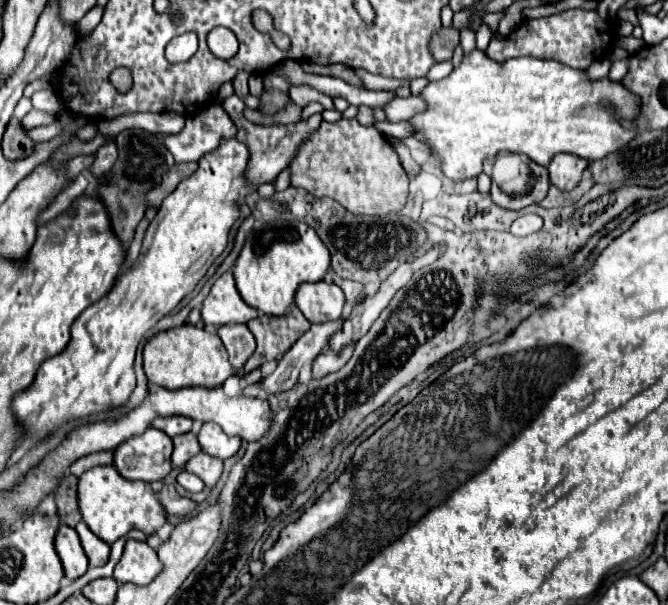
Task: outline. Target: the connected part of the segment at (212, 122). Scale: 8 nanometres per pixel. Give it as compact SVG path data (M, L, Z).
M208 105L208 109L198 111L188 117L186 127L178 135L168 135L164 139L166 147L172 151L178 163L198 161L204 153L210 153L220 143L220 137L236 135L236 125L222 109L222 105Z

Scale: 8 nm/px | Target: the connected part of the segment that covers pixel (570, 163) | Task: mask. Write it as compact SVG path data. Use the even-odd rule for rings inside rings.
M556 155L548 165L550 183L562 191L572 191L580 183L586 167L588 167L586 159L574 155Z

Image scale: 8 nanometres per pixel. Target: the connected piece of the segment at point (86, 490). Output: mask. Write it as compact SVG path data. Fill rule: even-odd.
M114 465L94 467L84 475L80 475L78 505L80 505L82 521L88 525L88 529L110 545L132 529L140 529L146 535L152 535L166 523L164 507L160 507L156 495L142 481L124 479Z

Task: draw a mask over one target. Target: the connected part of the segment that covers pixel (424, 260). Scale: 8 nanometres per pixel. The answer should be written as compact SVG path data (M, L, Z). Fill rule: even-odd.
M432 249L430 253L422 255L422 257L416 257L414 261L410 263L404 263L400 265L380 287L374 295L368 295L368 299L364 299L364 303L360 303L360 307L354 307L350 311L350 315L346 317L344 321L344 327L340 333L332 335L330 343L328 343L328 349L334 349L334 351L340 351L340 347L344 347L344 343L350 343L350 341L358 341L366 331L368 327L374 323L374 319L380 315L380 311L390 303L392 295L404 287L408 283L408 279L424 265L432 263L436 259L434 255L436 249Z

